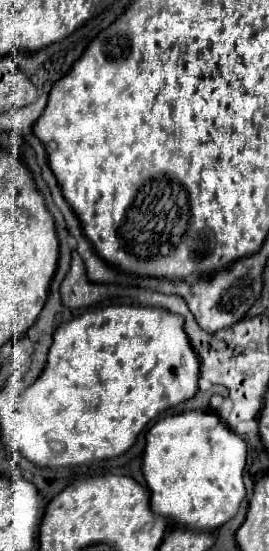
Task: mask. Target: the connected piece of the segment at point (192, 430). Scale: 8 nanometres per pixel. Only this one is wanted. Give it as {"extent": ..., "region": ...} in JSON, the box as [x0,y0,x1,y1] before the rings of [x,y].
{"extent":[143,410,245,532],"region":[[[211,410],[167,416],[147,432],[143,476],[151,492],[151,508],[173,524],[209,532],[231,520],[245,498],[245,440],[231,432]]]}

